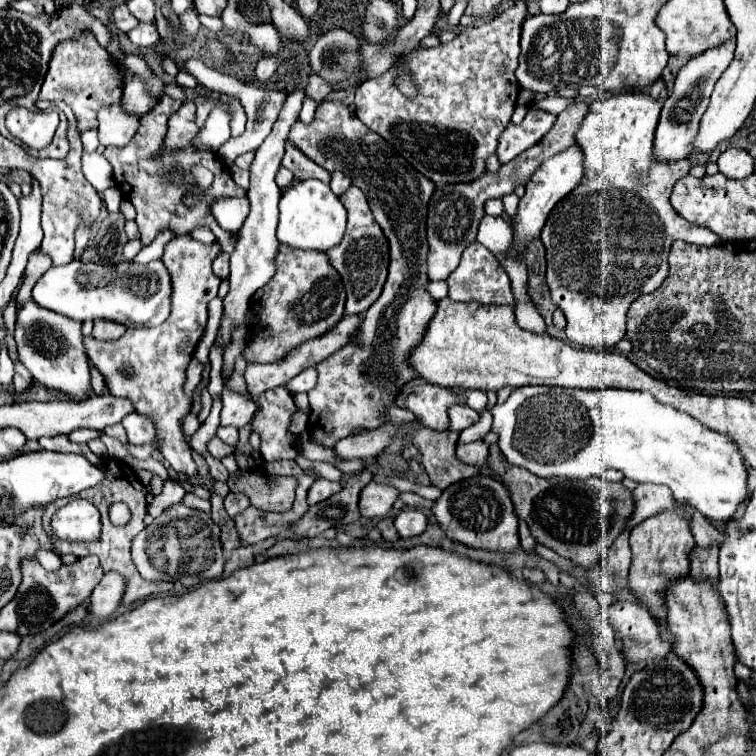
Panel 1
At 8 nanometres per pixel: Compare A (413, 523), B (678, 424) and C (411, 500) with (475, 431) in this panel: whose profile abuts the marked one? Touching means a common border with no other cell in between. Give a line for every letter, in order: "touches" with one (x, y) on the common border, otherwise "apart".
A: apart
B: touches (492, 419)
C: apart

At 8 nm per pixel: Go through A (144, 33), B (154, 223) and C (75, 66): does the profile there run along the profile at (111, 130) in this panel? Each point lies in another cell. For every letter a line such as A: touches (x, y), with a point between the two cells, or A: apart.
A: apart
B: touches (129, 140)
C: touches (100, 109)

